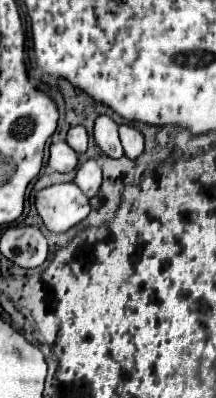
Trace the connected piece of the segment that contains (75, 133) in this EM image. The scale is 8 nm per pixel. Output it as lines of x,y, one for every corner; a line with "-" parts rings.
74,126
68,130
68,136
66,136
66,142
68,146
72,146
72,150
76,150
78,154
86,152
86,144
88,144
88,134
82,126

